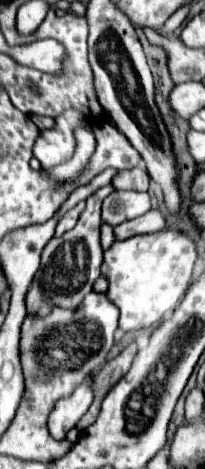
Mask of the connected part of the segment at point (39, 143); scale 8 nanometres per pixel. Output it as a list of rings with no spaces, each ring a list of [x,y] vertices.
[[[67,109],[55,117],[53,129],[39,131],[33,145],[33,155],[41,161],[43,169],[51,169],[69,161],[75,153],[75,129],[89,126],[90,120],[77,109]]]

